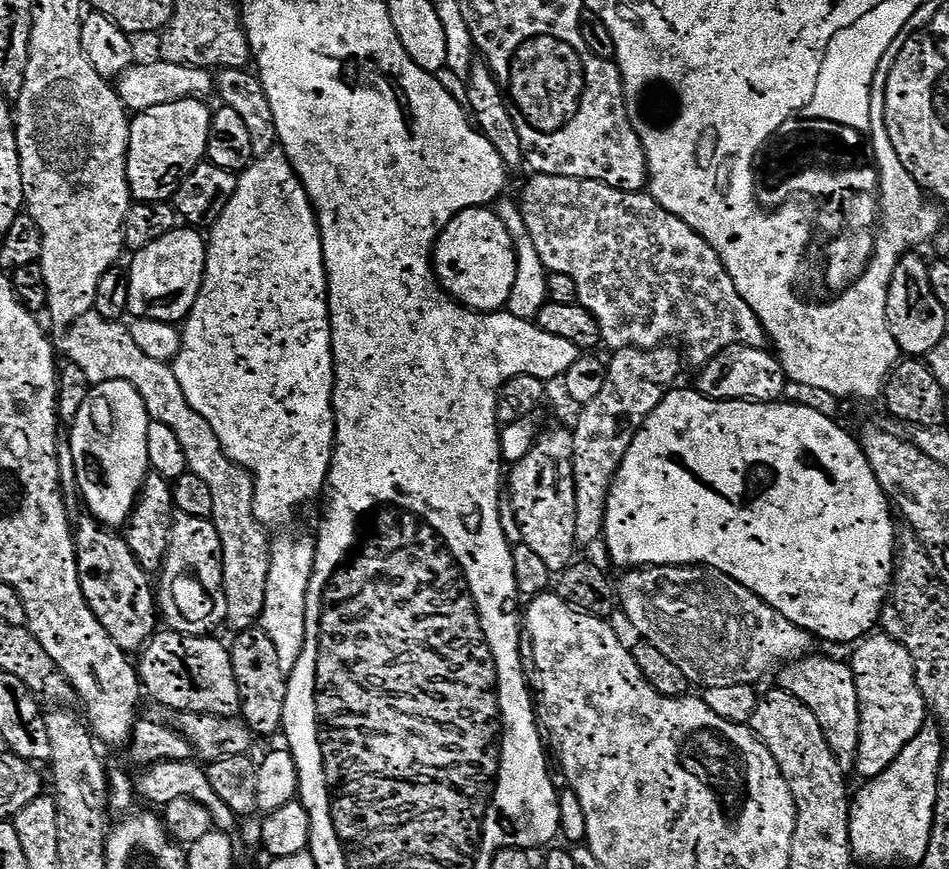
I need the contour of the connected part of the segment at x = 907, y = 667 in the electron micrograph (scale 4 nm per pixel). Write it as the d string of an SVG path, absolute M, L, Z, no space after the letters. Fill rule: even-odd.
M869 635L855 645L854 651L850 667L860 703L860 741L854 772L870 781L881 776L925 727L926 705L918 679L918 666L912 661L910 650L906 650L906 646L899 644L893 636Z

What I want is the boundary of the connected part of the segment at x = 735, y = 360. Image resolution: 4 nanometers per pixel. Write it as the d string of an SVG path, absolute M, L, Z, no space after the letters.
M730 346L699 369L698 391L711 400L751 400L757 404L770 404L781 399L784 387L790 381L779 360L771 351L750 346Z

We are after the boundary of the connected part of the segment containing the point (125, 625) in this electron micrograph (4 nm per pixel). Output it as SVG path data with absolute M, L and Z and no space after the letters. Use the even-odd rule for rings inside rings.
M91 515L80 518L74 524L74 539L82 594L106 634L114 638L120 649L129 654L139 653L158 631L158 596L153 581L152 584L148 581L149 573L138 566L127 539L119 531L105 528Z

